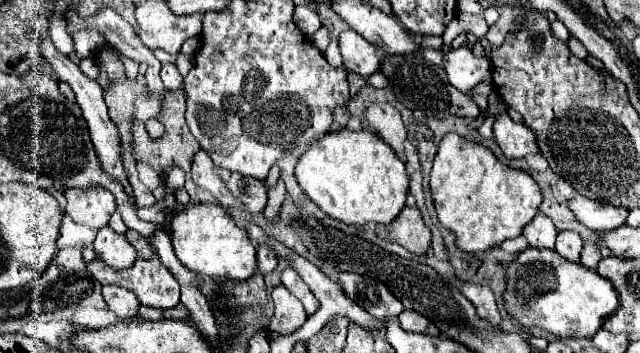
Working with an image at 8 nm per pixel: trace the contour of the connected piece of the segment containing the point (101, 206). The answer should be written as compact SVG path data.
M66 189L66 213L74 223L90 229L108 225L110 215L116 211L116 199L108 189Z

